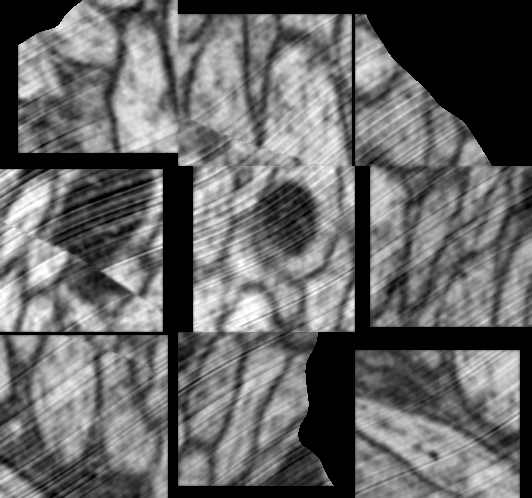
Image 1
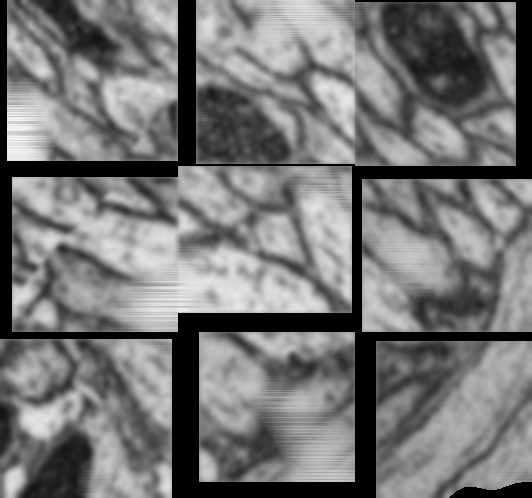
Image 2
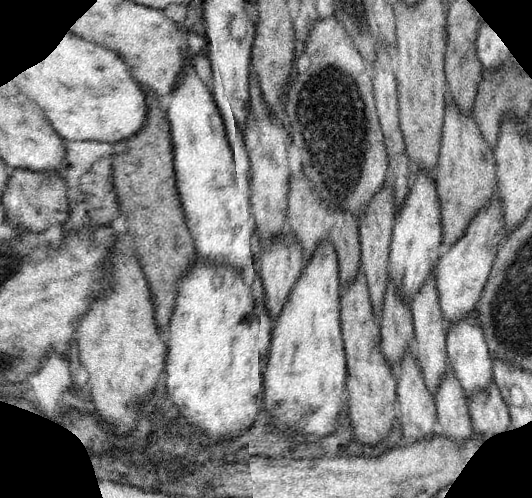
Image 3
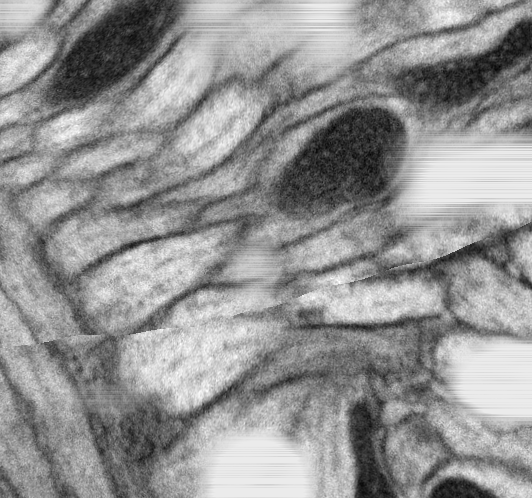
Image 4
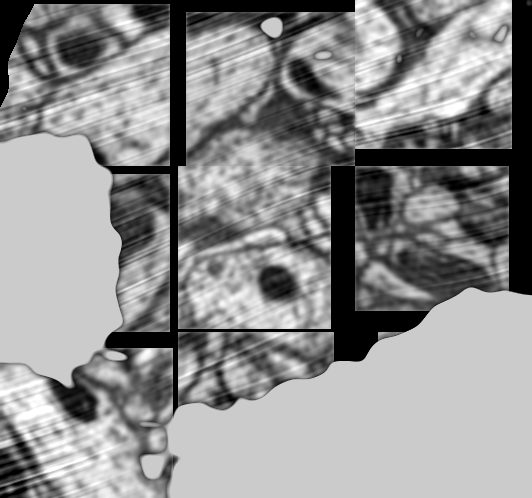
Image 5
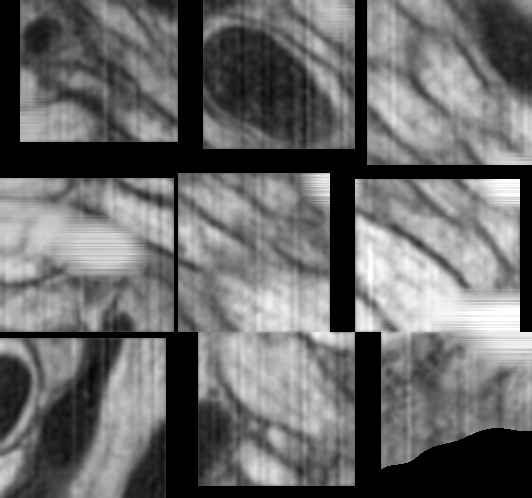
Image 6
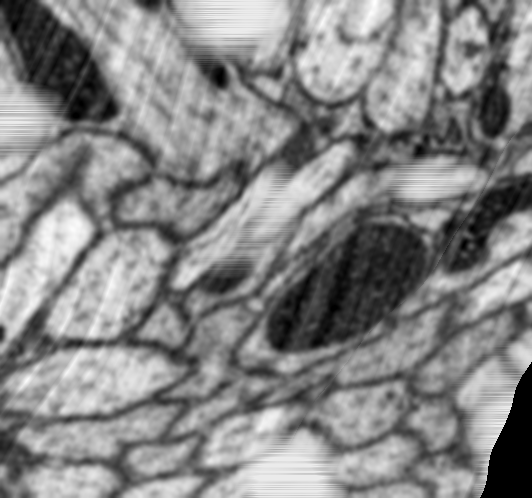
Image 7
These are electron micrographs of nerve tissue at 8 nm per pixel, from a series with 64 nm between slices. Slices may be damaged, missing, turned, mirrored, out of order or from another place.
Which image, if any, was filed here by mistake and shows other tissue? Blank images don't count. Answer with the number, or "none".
5

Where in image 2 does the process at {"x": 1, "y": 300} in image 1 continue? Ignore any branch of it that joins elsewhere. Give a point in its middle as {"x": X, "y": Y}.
{"x": 492, "y": 203}

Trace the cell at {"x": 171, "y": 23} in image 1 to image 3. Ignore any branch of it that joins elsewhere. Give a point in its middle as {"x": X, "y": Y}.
{"x": 231, "y": 30}

